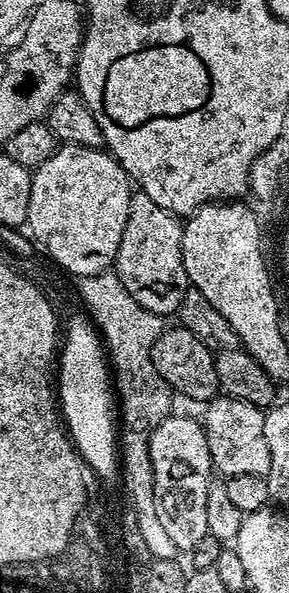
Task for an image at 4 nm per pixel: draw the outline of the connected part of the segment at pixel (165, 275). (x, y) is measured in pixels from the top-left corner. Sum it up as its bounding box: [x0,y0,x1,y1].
[114,193,190,316]

